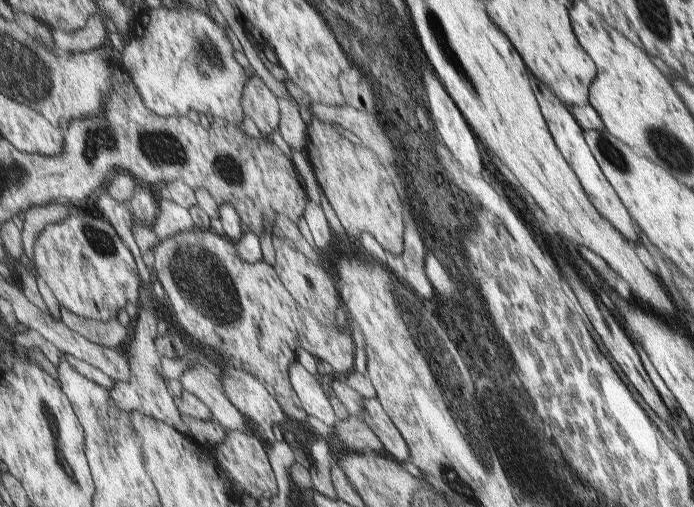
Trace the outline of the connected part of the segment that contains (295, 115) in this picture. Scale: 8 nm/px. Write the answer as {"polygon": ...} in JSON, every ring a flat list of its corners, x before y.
{"polygon":[[278,97,277,101,280,112,278,131,290,147,290,150,294,149,302,152,306,146,308,132,307,126,300,117,300,111,292,100]]}

